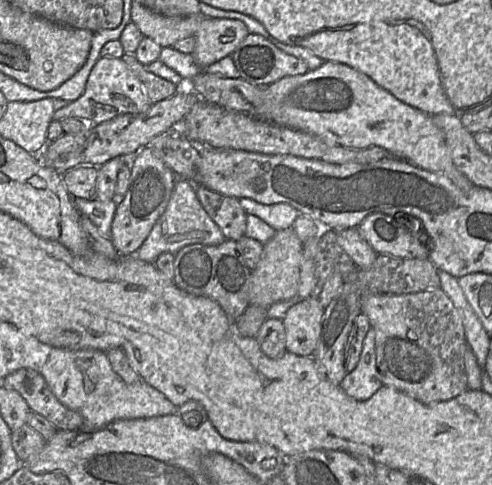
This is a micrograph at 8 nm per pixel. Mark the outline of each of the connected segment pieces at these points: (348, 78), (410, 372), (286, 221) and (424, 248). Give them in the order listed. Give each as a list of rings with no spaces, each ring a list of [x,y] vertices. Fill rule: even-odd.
[[[325,61],[315,70],[283,77],[265,89],[270,93],[272,122],[276,125],[315,135],[344,148],[380,147],[416,167],[446,176],[462,190],[475,186],[454,165],[445,135],[434,123],[432,116],[398,100],[363,72],[339,62]]]
[[[440,288],[401,295],[370,295],[362,300],[361,312],[368,317],[375,332],[376,368],[383,385],[424,404],[450,400],[468,389],[464,362],[468,343],[462,318]]]
[[[240,198],[238,200],[246,214],[260,218],[275,231],[291,227],[295,219],[302,214],[287,203],[266,205],[249,198]]]
[[[372,213],[357,228],[378,255],[427,259],[431,241],[420,220],[404,213],[395,215],[401,217]]]

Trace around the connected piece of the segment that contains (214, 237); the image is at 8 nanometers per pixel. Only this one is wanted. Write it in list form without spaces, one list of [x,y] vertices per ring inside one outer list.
[[[177,179],[164,213],[157,220],[148,237],[134,254],[136,258],[154,264],[162,253],[169,252],[175,255],[188,245],[216,246],[226,240],[220,228],[202,207],[197,197],[195,186],[192,181]]]

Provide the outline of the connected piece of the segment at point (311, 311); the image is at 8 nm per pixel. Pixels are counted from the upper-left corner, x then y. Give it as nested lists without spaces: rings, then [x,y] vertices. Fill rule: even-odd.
[[[307,298],[292,305],[283,318],[286,350],[297,356],[312,356],[322,329],[324,308],[319,299]]]

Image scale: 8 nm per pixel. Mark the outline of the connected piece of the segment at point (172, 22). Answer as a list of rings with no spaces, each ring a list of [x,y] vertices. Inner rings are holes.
[[[133,1],[131,5],[131,22],[133,22],[138,27],[143,36],[151,38],[161,47],[172,47],[177,41],[190,36],[194,36],[198,31],[204,18],[210,17],[204,17],[200,13],[189,16],[164,16],[149,10],[148,8],[144,7],[136,1]]]

